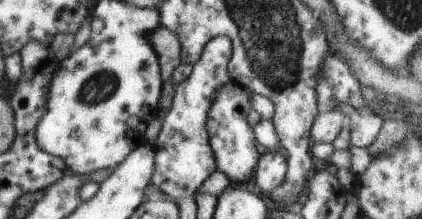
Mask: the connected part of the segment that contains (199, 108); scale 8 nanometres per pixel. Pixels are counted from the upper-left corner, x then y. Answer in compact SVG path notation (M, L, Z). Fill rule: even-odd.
M217 36L212 38L205 44L203 52L199 60L193 65L193 70L187 80L180 82L174 87L173 104L169 112L162 119L163 126L159 130L157 140L153 145L155 152L155 170L151 176L153 186L170 196L170 198L193 198L195 193L203 182L216 171L215 154L211 150L210 138L207 130L207 120L209 120L209 108L217 96L217 92L221 90L221 86L225 86L231 79L230 60L233 52L233 46L230 38L226 36Z

